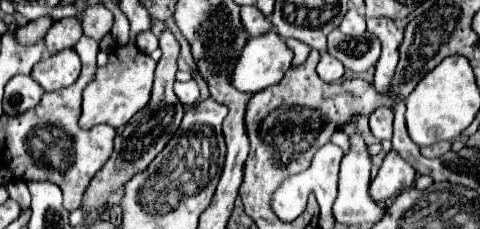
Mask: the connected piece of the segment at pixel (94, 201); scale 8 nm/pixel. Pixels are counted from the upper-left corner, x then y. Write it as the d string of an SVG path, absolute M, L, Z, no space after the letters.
M164 29L160 35L160 49L162 49L162 59L158 61L156 67L156 77L154 77L154 89L152 89L152 99L150 103L138 111L138 115L134 115L130 119L130 123L126 127L122 127L116 135L116 145L114 145L114 153L112 157L106 161L106 165L98 171L98 175L92 179L90 187L86 189L86 197L82 201L82 207L86 209L86 213L96 213L96 211L104 211L106 207L106 199L114 193L120 191L124 187L124 183L128 179L132 179L132 175L144 171L146 163L150 163L154 159L154 155L158 155L158 151L164 149L166 141L170 141L170 137L174 135L174 131L178 129L182 117L184 117L184 107L178 101L176 93L174 93L174 75L178 71L176 67L176 59L180 53L180 45L174 37L174 33L170 29Z

